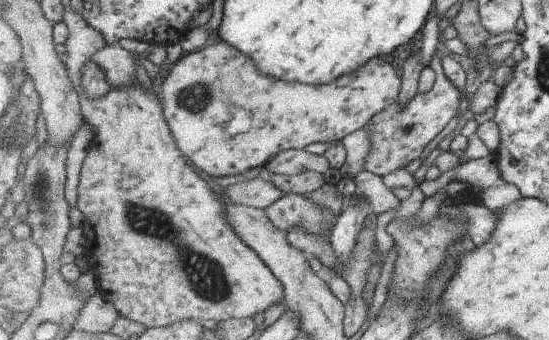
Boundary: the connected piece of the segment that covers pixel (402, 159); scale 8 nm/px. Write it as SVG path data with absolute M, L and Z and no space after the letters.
M438 51L432 55L429 66L435 73L435 84L426 93L419 94L404 107L399 101L376 116L365 128L370 132L374 143L368 154L363 172L371 172L383 177L385 174L404 169L415 158L419 158L431 142L449 126L459 114L463 94L461 90L445 76L442 66L443 57Z

